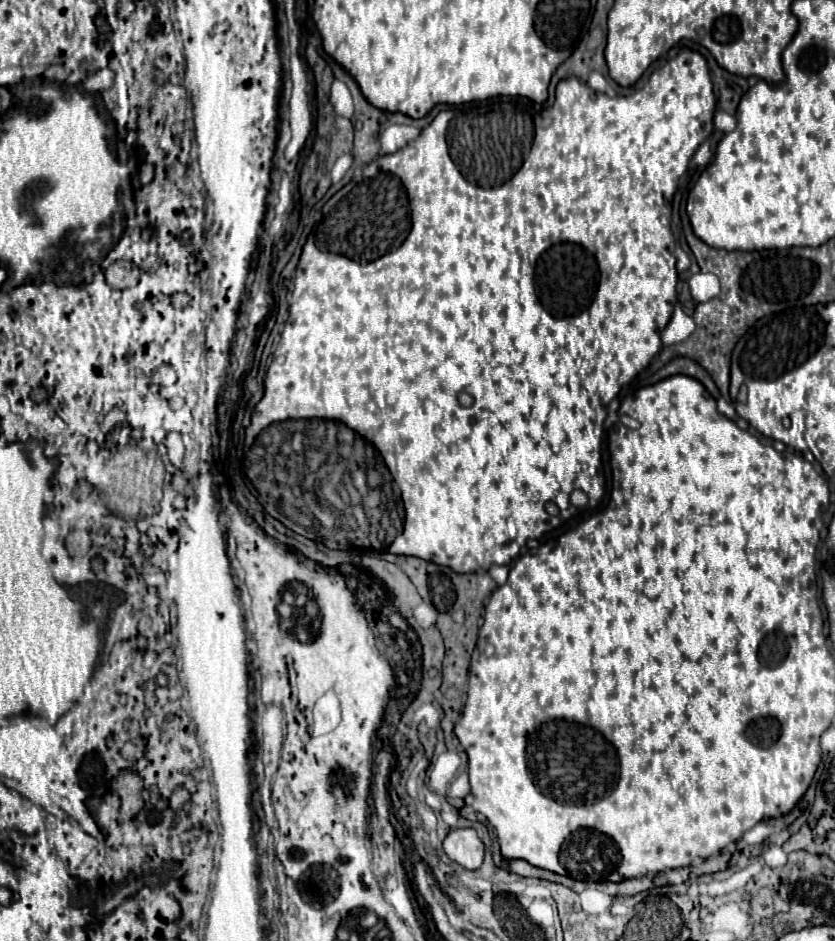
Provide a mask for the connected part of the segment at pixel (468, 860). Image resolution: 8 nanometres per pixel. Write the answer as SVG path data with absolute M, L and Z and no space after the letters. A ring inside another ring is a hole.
M455 829L445 841L443 849L449 859L457 861L465 869L479 869L483 863L483 843L475 829Z

